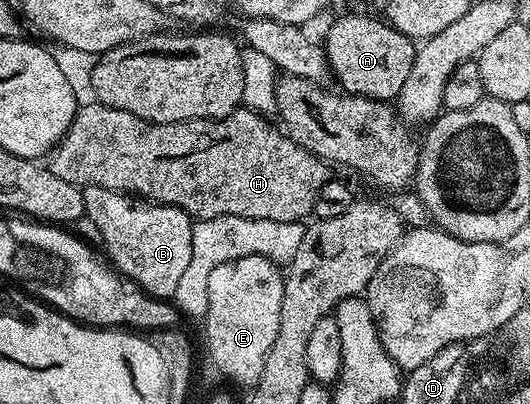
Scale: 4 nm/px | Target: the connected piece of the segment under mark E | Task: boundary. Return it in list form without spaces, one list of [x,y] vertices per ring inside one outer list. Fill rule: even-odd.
[[[257,254],[216,264],[208,272],[206,350],[222,374],[253,387],[264,372],[268,348],[280,332],[280,304],[284,300],[284,270],[279,263]]]

